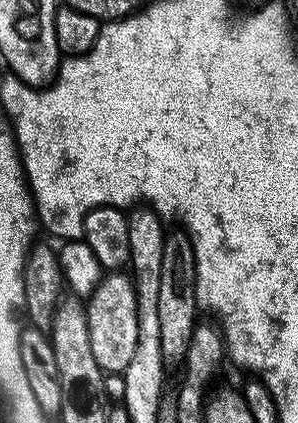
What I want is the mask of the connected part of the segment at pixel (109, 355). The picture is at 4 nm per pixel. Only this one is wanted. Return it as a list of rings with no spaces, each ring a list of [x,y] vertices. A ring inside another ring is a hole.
[[[106,273],[85,304],[88,337],[92,341],[92,357],[103,373],[121,373],[126,370],[138,344],[138,305],[134,281],[126,273]]]

